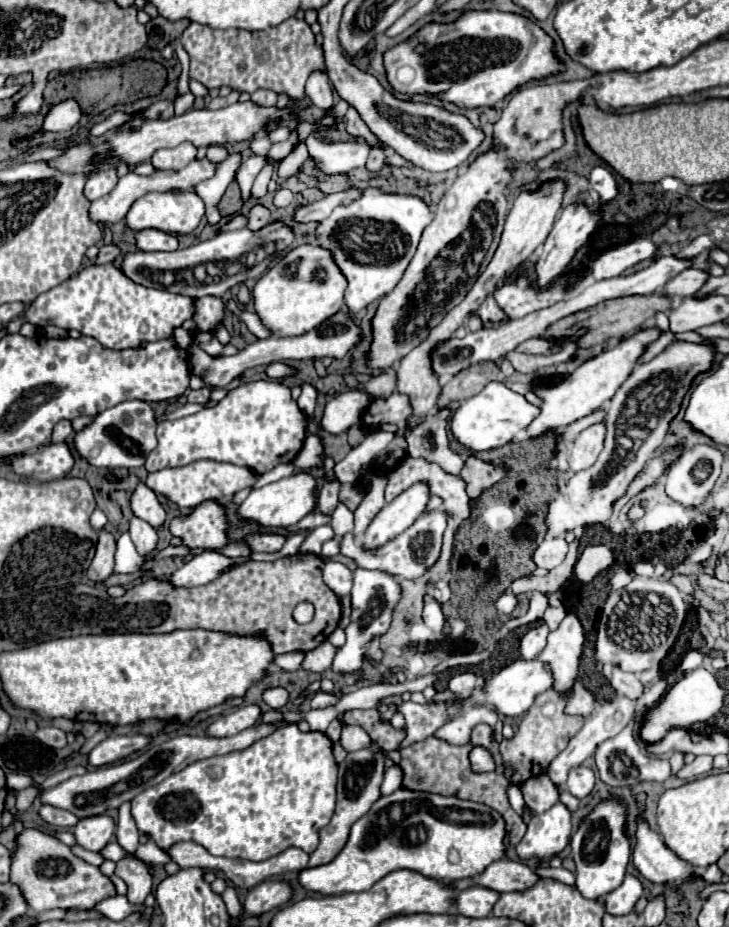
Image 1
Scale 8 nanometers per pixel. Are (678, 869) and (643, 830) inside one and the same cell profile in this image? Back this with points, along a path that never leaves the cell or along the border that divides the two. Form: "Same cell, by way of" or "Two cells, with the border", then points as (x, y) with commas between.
Same cell, by way of (658, 858)

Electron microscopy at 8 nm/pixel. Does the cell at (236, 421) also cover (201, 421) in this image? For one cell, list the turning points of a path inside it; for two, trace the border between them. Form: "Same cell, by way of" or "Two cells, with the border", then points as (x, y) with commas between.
Same cell, by way of (218, 424)

